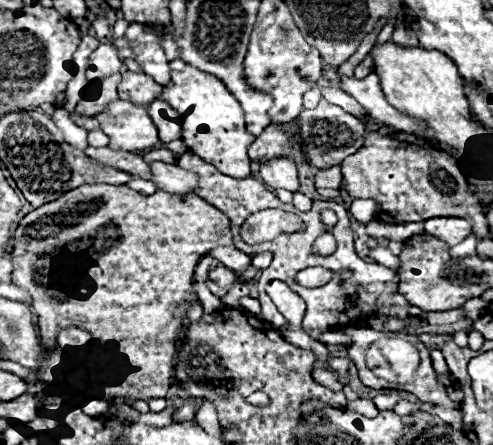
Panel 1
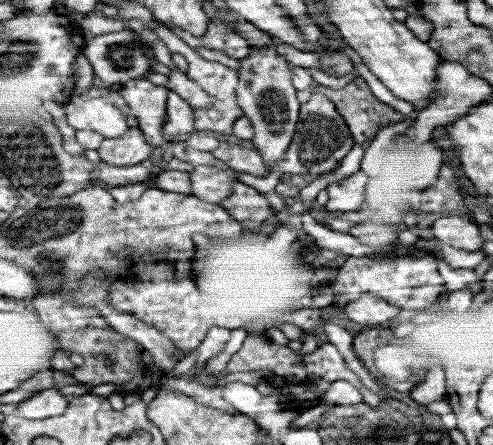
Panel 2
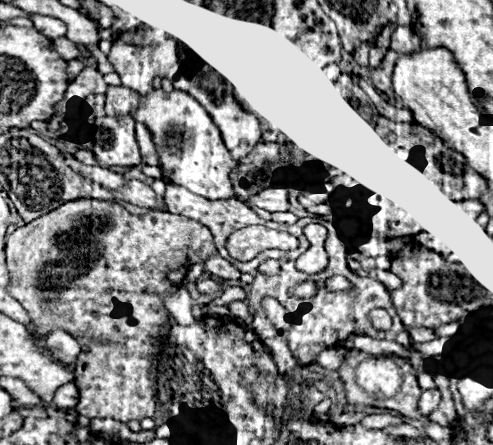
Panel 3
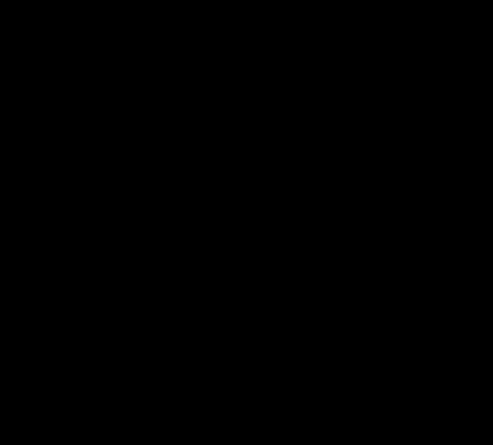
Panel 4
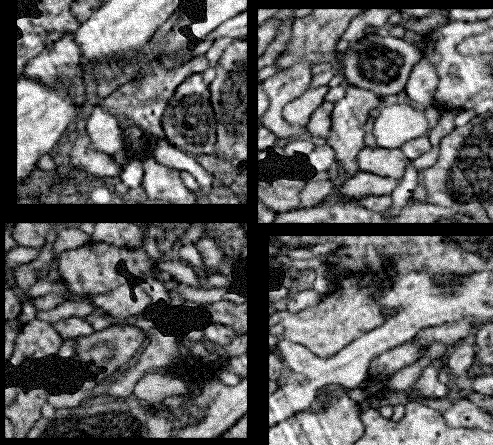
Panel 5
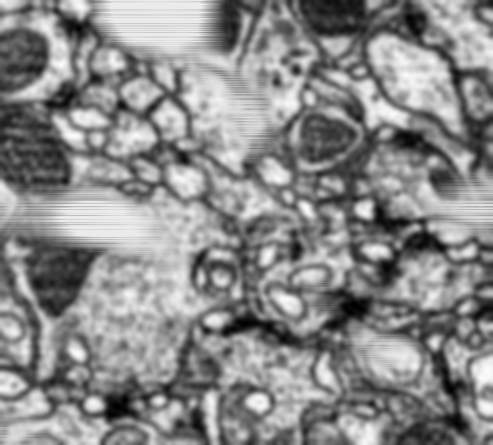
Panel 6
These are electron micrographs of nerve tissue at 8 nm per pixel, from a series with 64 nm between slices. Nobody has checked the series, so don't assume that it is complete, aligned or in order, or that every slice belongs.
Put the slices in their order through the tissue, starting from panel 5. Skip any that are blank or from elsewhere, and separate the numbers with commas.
5, 2, 6, 1, 3

